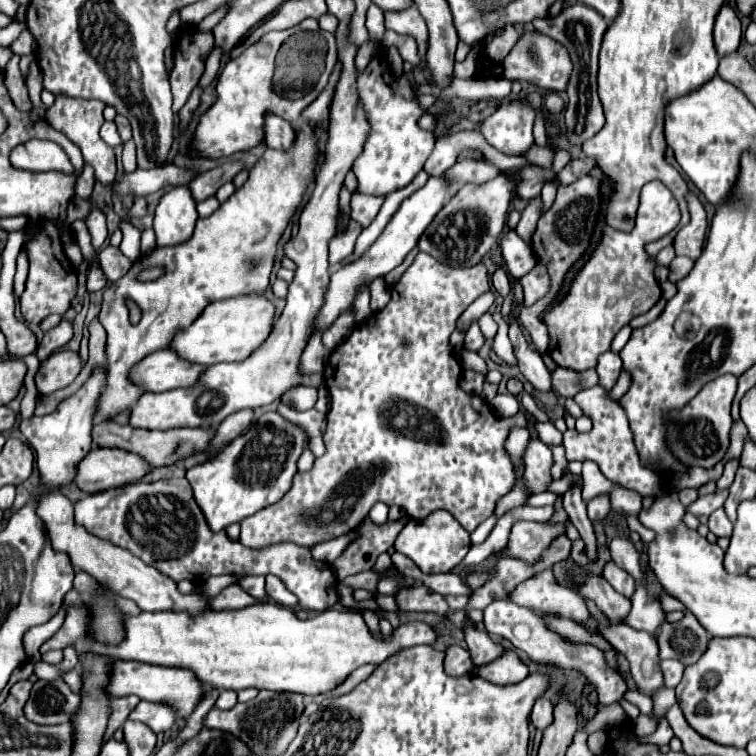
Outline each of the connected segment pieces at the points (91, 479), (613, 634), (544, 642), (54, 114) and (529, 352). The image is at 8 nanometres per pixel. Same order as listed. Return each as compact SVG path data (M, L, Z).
M93 449L83 459L83 463L79 463L75 485L79 485L87 493L99 493L131 485L149 475L151 471L151 463L131 451Z
M585 600L588 611L594 616L599 623L599 632L605 635L605 639L629 661L629 669L631 669L631 677L637 683L637 691L653 697L655 691L659 691L663 687L663 673L661 673L661 657L659 657L659 645L657 639L653 635L647 635L647 631L637 631L629 625L623 625L623 633L621 627L609 627L607 618L597 609L593 601Z
M497 599L495 603L489 603L485 607L485 629L487 633L491 635L499 635L507 641L511 641L517 649L525 651L535 663L541 663L541 665L553 665L553 667L561 667L561 669L575 669L575 671L581 671L597 689L599 693L599 701L603 705L609 705L609 703L617 703L623 693L627 691L627 683L621 679L619 673L611 671L607 665L605 665L605 659L603 659L603 653L593 647L593 645L571 645L567 643L565 639L561 639L557 633L549 631L543 623L543 619L527 609L527 607L519 607L517 603L509 601L509 599Z
M57 95L55 103L47 109L45 119L51 123L51 127L55 127L57 131L63 131L75 145L79 145L85 163L89 163L95 169L95 179L111 185L115 179L115 153L111 147L107 147L107 143L99 137L99 129L105 123L103 119L103 109L105 103L99 101L83 101L83 99L67 99L67 95Z
M513 321L513 325L509 327L509 339L513 343L513 351L515 351L515 357L517 357L517 367L525 375L525 379L541 393L553 391L551 373L547 371L541 355L525 341L523 331L517 325L517 321Z

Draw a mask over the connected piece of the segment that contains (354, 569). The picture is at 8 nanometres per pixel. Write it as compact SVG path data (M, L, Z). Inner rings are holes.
M405 517L399 521L387 521L383 525L373 525L369 519L359 527L361 535L357 541L353 541L341 557L335 559L335 563L331 565L337 579L343 581L349 575L357 575L361 571L369 571L373 569L377 557L385 551L389 551L389 547L393 547L395 537L399 535L399 531L405 527Z

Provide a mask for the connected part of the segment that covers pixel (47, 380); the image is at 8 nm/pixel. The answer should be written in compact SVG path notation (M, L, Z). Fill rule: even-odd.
M57 351L53 353L47 363L39 367L35 377L37 391L43 395L55 393L75 381L75 377L83 369L83 359L75 351Z

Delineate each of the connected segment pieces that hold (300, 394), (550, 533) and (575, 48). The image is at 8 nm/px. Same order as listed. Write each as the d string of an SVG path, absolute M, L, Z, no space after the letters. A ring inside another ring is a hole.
M291 387L283 395L283 403L287 407L293 407L295 411L313 409L317 403L317 389L315 387Z
M517 521L511 527L503 555L511 555L511 559L527 559L527 563L539 563L539 559L543 559L543 551L551 545L551 539L555 539L555 535L563 535L565 529L565 523Z
M581 3L573 7L565 7L557 17L543 17L543 19L533 19L531 21L535 31L547 37L553 37L561 45L567 47L571 59L573 59L573 75L567 87L567 105L565 105L565 137L571 145L581 145L589 137L593 137L605 123L603 117L603 107L597 97L597 57L601 49L603 35L607 31L605 19L591 7L583 7Z

